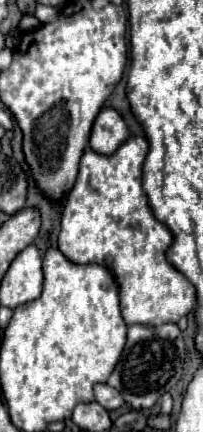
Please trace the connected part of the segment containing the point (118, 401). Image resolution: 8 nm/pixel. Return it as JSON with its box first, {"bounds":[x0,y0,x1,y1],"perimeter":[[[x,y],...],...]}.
{"bounds":[94,383,124,409],"perimeter":[[[98,383],[94,387],[94,399],[104,407],[104,409],[118,409],[124,405],[122,395],[118,395],[118,391],[114,391],[114,387],[110,387],[108,383]]]}

